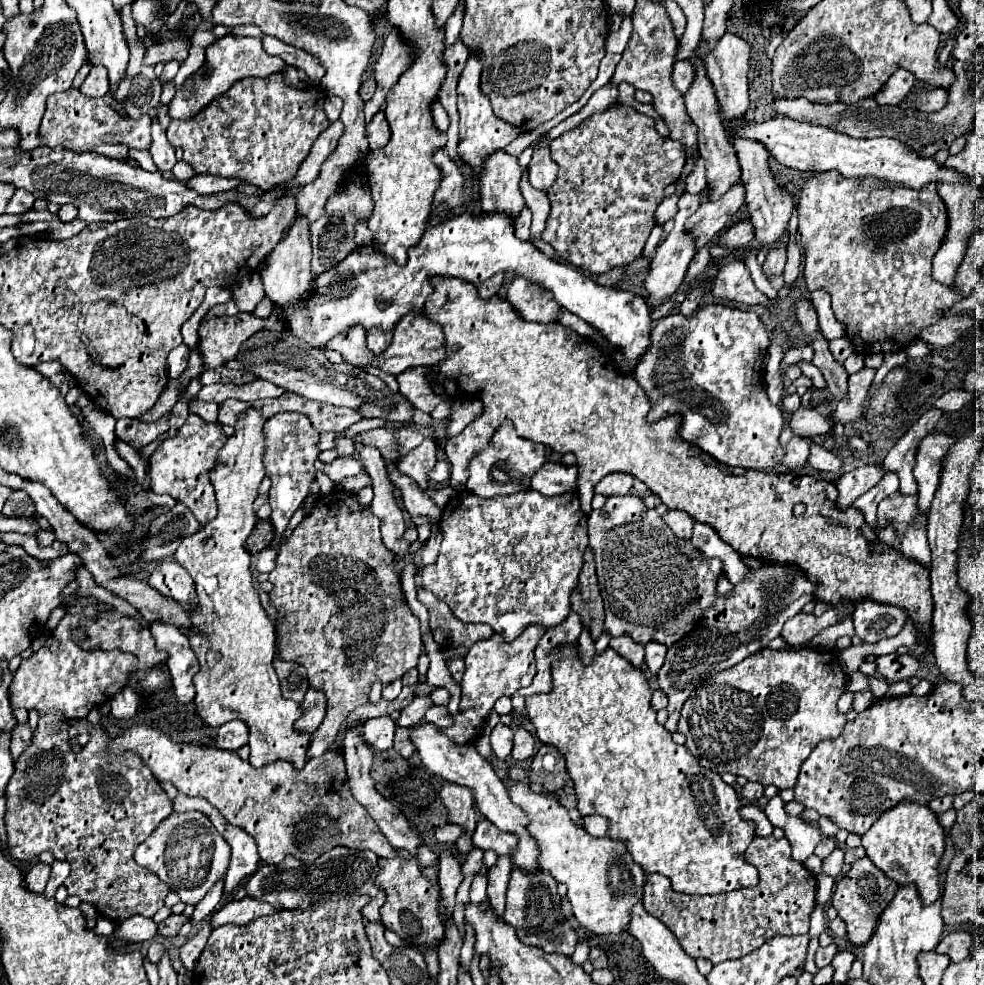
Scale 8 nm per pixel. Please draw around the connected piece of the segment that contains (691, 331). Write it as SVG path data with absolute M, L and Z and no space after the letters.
M707 304L699 306L691 316L683 316L681 312L677 312L657 320L657 326L649 334L649 348L633 370L633 378L639 382L651 402L647 420L657 422L659 418L679 414L679 436L727 466L751 470L779 466L783 458L779 434L785 420L781 408L769 402L761 382L767 346L769 332L763 320L755 312L729 308L725 304Z

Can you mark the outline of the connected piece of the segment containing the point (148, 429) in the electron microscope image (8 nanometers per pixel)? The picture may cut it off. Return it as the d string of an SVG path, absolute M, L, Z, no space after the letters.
M169 414L155 422L143 422L139 418L121 418L117 420L117 426L115 426L117 438L135 448L147 446L149 442L153 442L159 434L167 430L169 430Z

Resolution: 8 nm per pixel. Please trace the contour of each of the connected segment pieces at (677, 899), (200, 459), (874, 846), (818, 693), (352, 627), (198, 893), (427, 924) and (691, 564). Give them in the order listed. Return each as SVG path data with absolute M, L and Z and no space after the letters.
M755 836L745 850L745 858L749 864L753 864L759 870L759 882L753 888L741 888L741 890L731 890L731 892L721 892L713 896L689 896L675 892L671 888L669 878L663 878L661 874L647 874L645 876L645 886L643 886L643 906L645 910L659 918L679 940L683 950L693 956L693 958L707 958L713 964L719 964L729 958L741 958L749 954L751 950L759 948L765 940L777 936L777 934L787 934L787 936L797 936L797 934L807 934L809 932L809 918L815 908L815 878L813 874L797 860L791 858L791 844L787 838L761 838Z
M189 414L185 424L179 428L177 436L167 438L159 444L157 452L149 458L149 470L151 470L151 490L155 494L169 494L177 502L183 502L199 520L199 524L207 524L217 516L217 504L215 504L215 490L209 482L209 474L217 464L217 454L227 442L227 436L223 434L221 422L203 422L199 414Z
M913 800L899 802L893 810L883 812L861 840L871 862L897 884L915 884L925 904L933 904L941 896L937 868L945 850L945 830L927 804Z
M765 648L765 650L759 650L755 654L751 654L749 658L745 658L743 662L739 662L737 666L725 670L725 672L719 672L715 676L711 676L703 686L701 690L695 690L687 702L683 704L683 712L681 712L681 720L679 720L679 732L685 734L687 738L687 750L699 758L701 766L705 768L711 768L719 774L723 772L731 772L735 776L745 776L747 780L751 782L761 782L763 786L777 786L779 790L783 788L793 788L795 782L797 782L797 774L801 770L801 762L805 762L805 758L809 758L811 750L821 742L821 740L827 740L827 738L837 738L841 732L843 732L843 726L845 726L845 716L837 712L837 700L839 696L845 692L845 672L841 670L839 666L839 660L837 660L837 654L831 652L831 650L813 650L813 648L801 648L801 650L771 650L771 648Z
M343 496L343 500L339 498L329 498L329 500L317 500L317 508L313 514L309 514L291 534L291 538L287 540L287 544L281 546L279 556L277 556L277 566L273 568L273 572L269 574L269 582L273 584L273 590L267 592L269 594L269 602L275 608L275 634L277 634L277 658L279 660L293 660L299 662L307 668L307 676L309 682L321 682L317 684L317 690L321 690L327 696L327 714L323 724L317 728L317 732L311 736L311 742L307 746L307 760L313 758L315 754L323 754L337 738L347 714L351 710L355 710L357 706L367 704L369 700L369 690L373 686L373 682L379 678L379 682L393 682L395 678L401 678L407 670L417 666L419 654L421 654L421 634L419 634L419 618L415 618L415 614L411 612L409 604L403 600L403 592L401 592L401 582L397 576L397 554L387 550L383 540L381 540L381 532L379 532L379 522L377 518L373 518L373 514L369 514L369 506L361 506L357 502L355 496Z
M173 812L153 834L135 850L135 862L157 874L185 904L197 904L207 890L225 876L229 864L229 844L217 834L215 826L201 812Z
M421 844L415 856L409 858L395 856L391 860L379 858L377 866L379 874L375 884L387 894L387 902L381 908L383 926L397 932L401 938L409 940L411 944L427 944L435 948L445 932L439 916L439 886L437 882L423 876L421 868L437 866L437 854L427 844Z
M635 494L609 496L601 510L591 510L589 514L589 548L595 556L597 578L601 596L605 602L605 630L611 636L631 634L635 642L661 642L671 646L677 638L685 636L697 620L701 620L703 610L713 604L715 582L719 578L721 560L705 558L693 548L689 540L677 538L661 520L661 516L643 504L643 498Z

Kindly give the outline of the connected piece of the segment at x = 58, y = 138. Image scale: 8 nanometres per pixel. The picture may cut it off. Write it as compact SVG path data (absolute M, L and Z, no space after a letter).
M69 88L65 92L51 94L47 98L47 110L41 120L39 138L49 148L65 148L77 154L93 152L99 144L125 144L135 150L149 150L151 146L151 116L143 114L139 120L121 116L115 108L107 106L103 98L87 98L79 90Z

